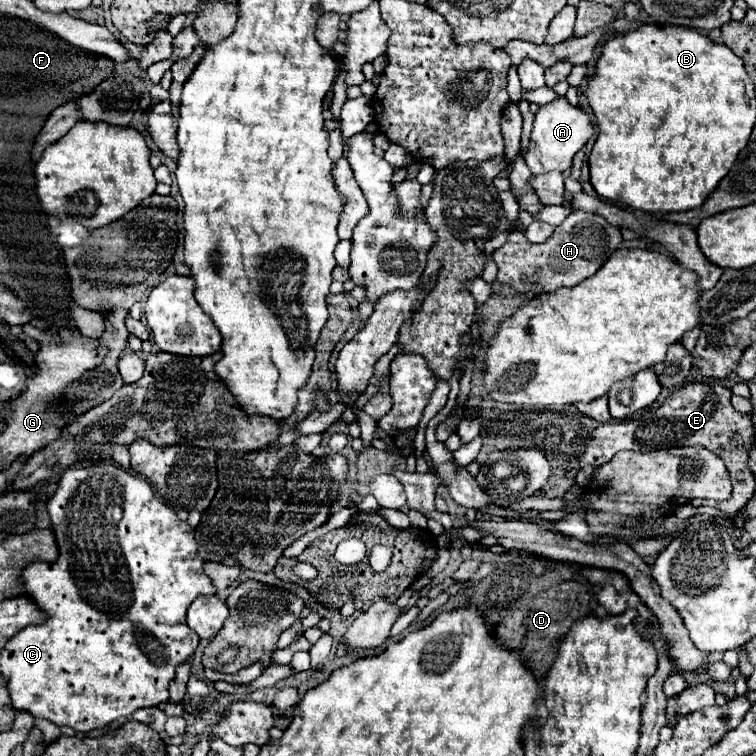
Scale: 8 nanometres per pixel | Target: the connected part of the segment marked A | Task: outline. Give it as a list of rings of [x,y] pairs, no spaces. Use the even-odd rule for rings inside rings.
[[[558,98],[538,110],[524,160],[534,176],[546,174],[552,170],[564,172],[572,166],[572,156],[580,148],[584,148],[584,144],[592,138],[592,134],[594,134],[594,126],[592,126],[590,118],[580,108],[570,106],[566,98]]]

